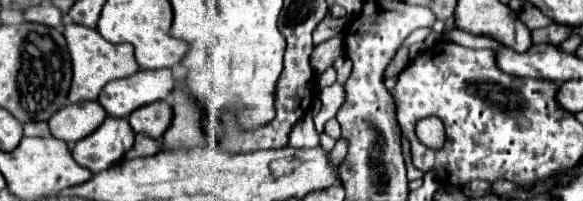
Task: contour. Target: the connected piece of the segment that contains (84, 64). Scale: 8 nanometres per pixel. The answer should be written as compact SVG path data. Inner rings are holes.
M74 22L66 24L64 30L66 42L68 42L68 52L72 58L72 68L74 68L74 78L68 94L68 102L84 102L84 100L98 100L100 90L116 80L116 78L128 78L140 70L140 66L134 60L134 48L132 44L112 44L100 36L98 30L86 28Z

